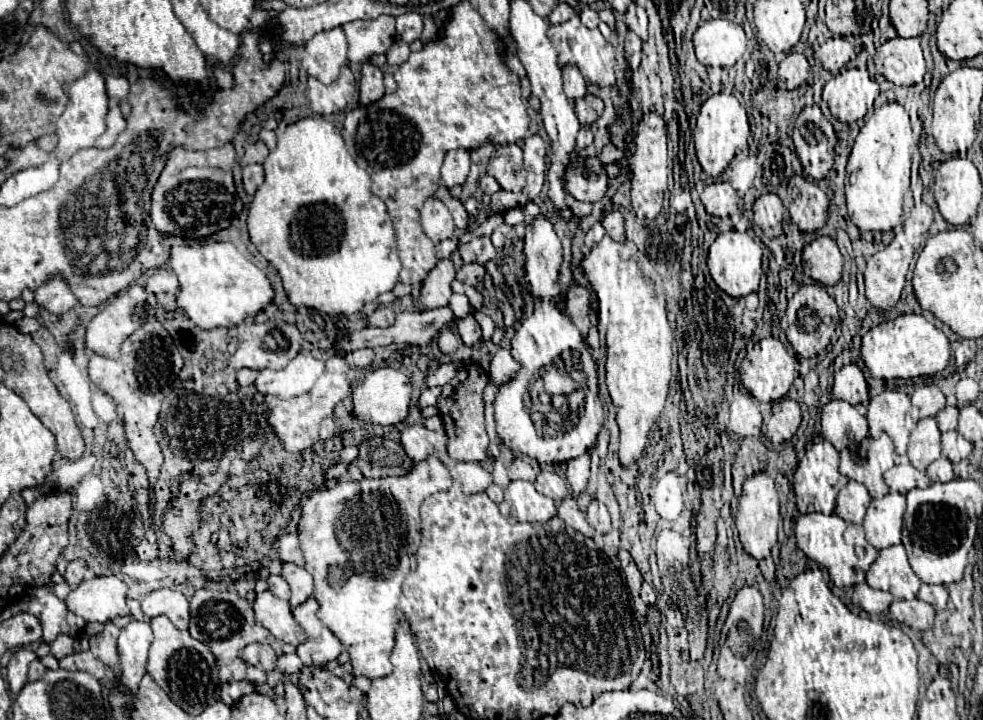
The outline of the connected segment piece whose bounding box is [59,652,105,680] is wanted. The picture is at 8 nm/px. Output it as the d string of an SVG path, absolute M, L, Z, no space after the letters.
M91 652L69 654L69 656L65 656L65 658L59 660L59 666L63 670L73 670L73 668L85 670L85 672L93 674L97 680L103 680L103 676L105 676L105 664L99 658L95 658Z

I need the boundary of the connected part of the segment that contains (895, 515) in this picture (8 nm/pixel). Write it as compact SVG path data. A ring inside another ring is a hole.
M889 492L879 500L871 500L871 506L863 520L867 540L877 550L901 544L903 514L905 514L905 496L899 492Z

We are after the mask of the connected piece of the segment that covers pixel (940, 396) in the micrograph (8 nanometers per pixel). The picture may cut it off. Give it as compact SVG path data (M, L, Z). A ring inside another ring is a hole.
M921 386L911 396L913 408L919 418L935 416L945 406L945 394L937 386Z

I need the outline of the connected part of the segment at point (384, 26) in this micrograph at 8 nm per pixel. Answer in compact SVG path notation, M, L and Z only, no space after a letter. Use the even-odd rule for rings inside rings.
M379 16L375 20L355 20L341 26L349 42L349 62L367 62L373 54L387 54L395 42L395 18Z

